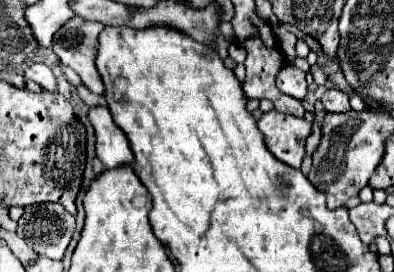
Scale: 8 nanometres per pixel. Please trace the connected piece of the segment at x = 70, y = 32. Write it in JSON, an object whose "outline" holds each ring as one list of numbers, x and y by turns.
{"outline":[[73,17,65,27,53,37,53,51,59,55,65,67,75,69,83,83,97,95,105,93,103,79,95,67,99,33,105,29,103,23,87,21,83,17]]}

